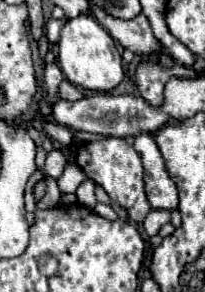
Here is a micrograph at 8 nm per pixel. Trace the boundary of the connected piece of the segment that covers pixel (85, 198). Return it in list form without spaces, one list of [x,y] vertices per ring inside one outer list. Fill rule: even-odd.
[[[93,181],[81,183],[79,189],[75,191],[75,195],[77,195],[79,203],[85,205],[85,207],[89,207],[89,209],[93,209],[97,205],[97,199],[95,199],[95,193],[93,193]]]

